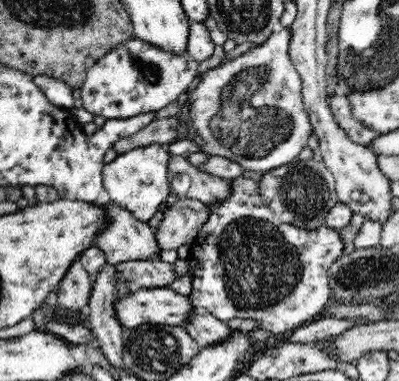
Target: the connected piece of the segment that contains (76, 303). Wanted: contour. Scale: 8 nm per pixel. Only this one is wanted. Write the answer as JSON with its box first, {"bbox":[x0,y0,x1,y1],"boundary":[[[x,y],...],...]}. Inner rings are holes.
{"bbox":[57,258,93,313],"boundary":[[[77,258],[57,287],[59,307],[62,307],[66,313],[83,309],[89,303],[91,289],[93,289],[92,279]]]}

